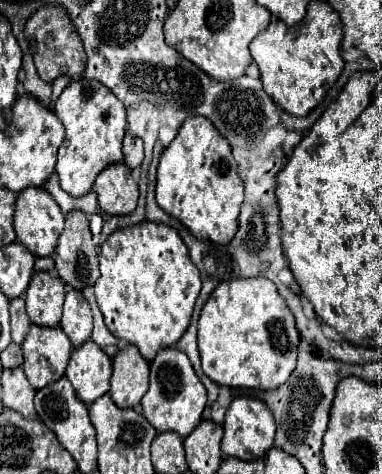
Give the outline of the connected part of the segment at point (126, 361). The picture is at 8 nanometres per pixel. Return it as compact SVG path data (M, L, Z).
M120 345L116 357L112 359L112 379L110 379L110 397L118 407L136 407L140 403L140 399L144 397L144 393L148 391L148 361L140 355L136 345Z

